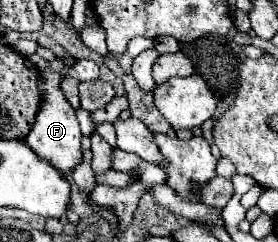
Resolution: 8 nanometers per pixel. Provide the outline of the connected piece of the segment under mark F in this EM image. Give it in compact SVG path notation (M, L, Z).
M41 72L41 80L37 84L39 92L41 92L41 104L35 116L35 124L27 136L27 144L33 148L33 152L41 158L45 158L47 162L51 162L61 174L67 174L71 170L75 170L75 166L81 160L81 130L79 124L75 120L75 110L71 108L71 104L67 102L63 90L61 90L61 82L67 76L61 72Z

